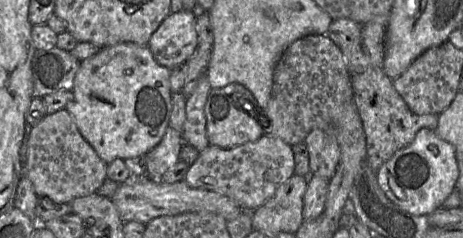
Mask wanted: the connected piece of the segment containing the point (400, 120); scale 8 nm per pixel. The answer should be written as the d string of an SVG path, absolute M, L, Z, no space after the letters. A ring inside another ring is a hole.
M338 18L332 20L326 35L340 48L351 72L354 102L366 136L367 161L377 172L395 152L412 143L421 128L435 131L439 114L418 115L408 108L383 68L369 65L361 44L361 30L362 25L356 21Z

